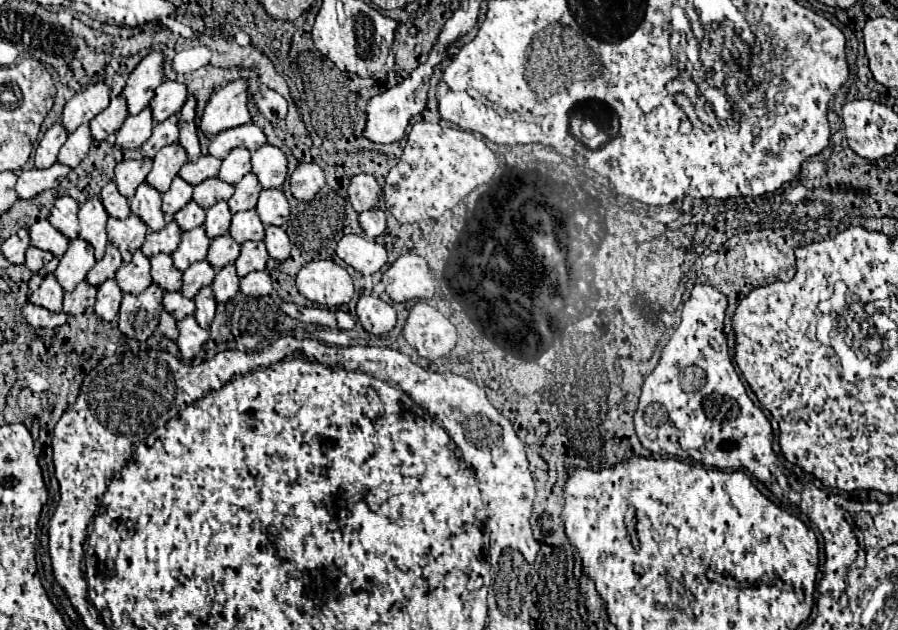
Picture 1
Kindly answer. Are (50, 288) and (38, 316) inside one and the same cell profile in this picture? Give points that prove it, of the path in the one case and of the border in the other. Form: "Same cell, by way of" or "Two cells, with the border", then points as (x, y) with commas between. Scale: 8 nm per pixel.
Two cells, with the border (28, 300), (35, 303), (35, 305), (40, 305), (45, 309), (49, 309), (49, 311), (55, 313), (62, 312)

